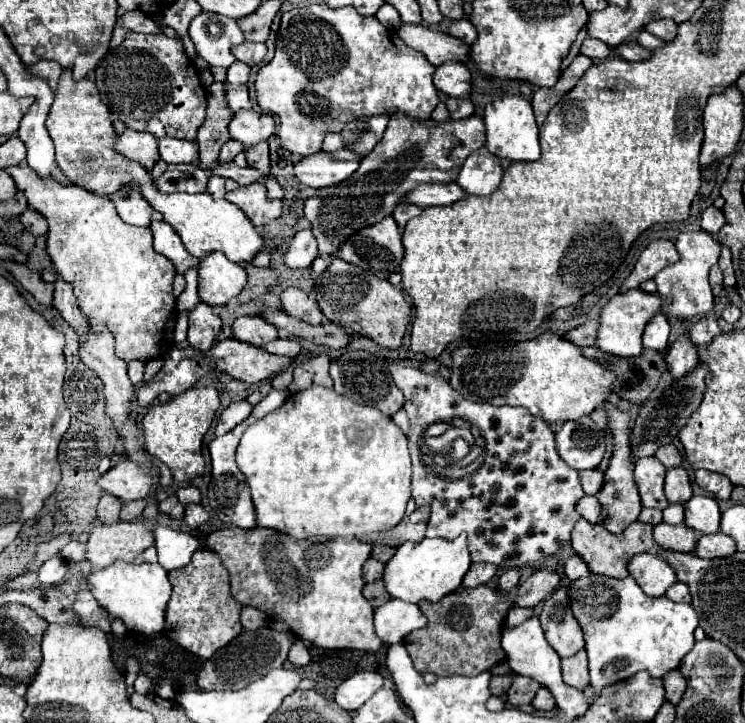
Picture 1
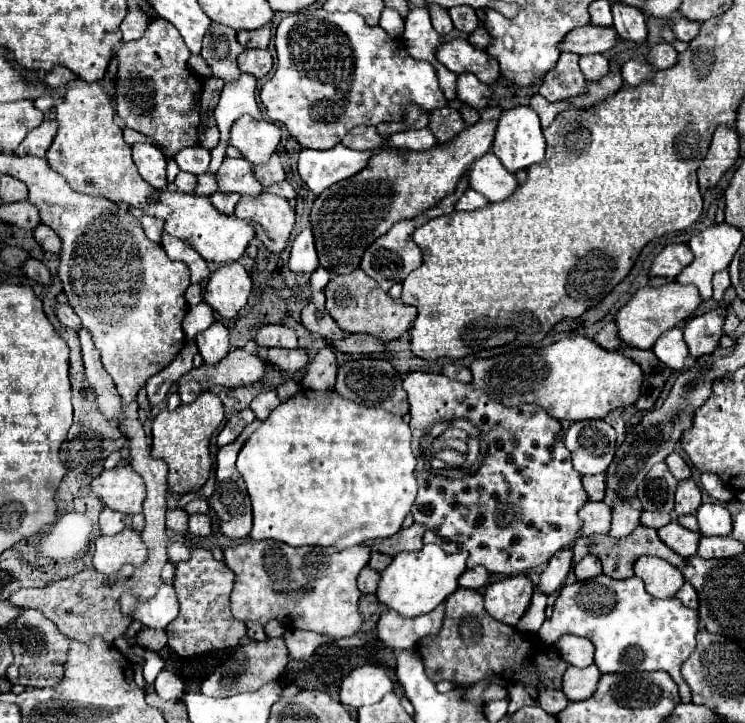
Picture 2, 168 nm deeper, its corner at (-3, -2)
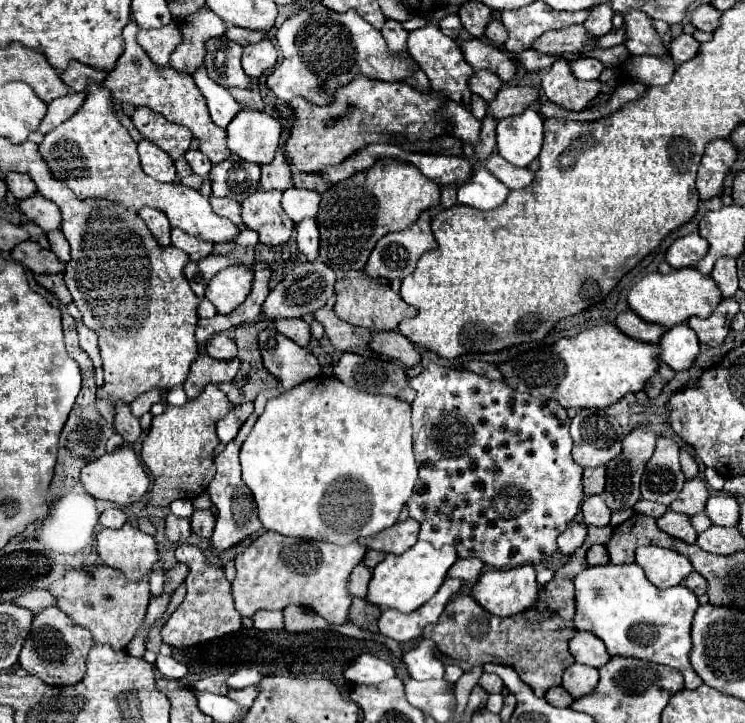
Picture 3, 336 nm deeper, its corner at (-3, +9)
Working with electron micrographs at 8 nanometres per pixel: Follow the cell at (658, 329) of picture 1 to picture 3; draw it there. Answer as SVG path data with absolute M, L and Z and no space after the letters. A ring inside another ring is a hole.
M678 324L662 336L660 350L662 350L660 358L674 372L680 372L680 370L688 370L694 364L694 360L700 354L700 342L688 324Z

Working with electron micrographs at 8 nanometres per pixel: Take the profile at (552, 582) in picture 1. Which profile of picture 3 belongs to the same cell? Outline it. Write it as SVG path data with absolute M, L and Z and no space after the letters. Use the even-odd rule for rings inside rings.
M572 520L572 524L568 524L566 532L558 538L558 550L560 550L564 556L570 556L576 548L582 546L586 534L588 534L588 532L586 532L584 522Z

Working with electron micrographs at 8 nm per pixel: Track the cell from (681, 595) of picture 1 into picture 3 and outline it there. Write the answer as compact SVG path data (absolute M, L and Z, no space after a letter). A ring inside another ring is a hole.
M692 572L692 574L684 580L684 584L686 584L692 592L696 592L696 596L702 596L702 594L706 592L706 588L708 588L706 580L704 580L698 572Z

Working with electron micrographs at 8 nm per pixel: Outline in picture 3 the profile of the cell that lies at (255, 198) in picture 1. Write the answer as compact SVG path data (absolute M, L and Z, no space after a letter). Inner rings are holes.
M258 190L242 202L244 226L258 232L260 242L268 246L286 244L292 236L294 222L280 206L282 194L276 190Z

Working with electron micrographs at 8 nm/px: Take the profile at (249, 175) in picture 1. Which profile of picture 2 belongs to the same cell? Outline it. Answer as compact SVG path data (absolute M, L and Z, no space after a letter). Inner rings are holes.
M288 181L274 183L272 187L268 187L268 191L270 191L270 193L276 193L276 195L280 195L280 197L284 197L284 199L294 199L294 195L296 195L296 191L292 189L292 185L290 185Z

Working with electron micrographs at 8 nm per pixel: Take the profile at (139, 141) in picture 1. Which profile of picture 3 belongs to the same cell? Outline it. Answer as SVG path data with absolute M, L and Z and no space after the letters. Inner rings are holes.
M142 140L138 144L138 154L140 154L142 168L148 176L152 176L160 182L174 182L176 180L174 160L164 150L160 150L156 144Z

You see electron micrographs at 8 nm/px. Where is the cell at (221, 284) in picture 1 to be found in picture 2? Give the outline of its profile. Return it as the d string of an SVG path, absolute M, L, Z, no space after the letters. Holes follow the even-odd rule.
M236 261L222 265L210 275L204 291L204 301L222 317L230 319L246 305L250 291L252 291L252 277Z

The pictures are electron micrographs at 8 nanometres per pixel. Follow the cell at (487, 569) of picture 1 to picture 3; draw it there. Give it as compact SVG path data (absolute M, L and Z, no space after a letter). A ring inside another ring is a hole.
M460 558L448 570L448 578L458 578L458 580L464 580L464 582L472 582L474 584L480 578L482 568L484 568L484 564L478 558Z

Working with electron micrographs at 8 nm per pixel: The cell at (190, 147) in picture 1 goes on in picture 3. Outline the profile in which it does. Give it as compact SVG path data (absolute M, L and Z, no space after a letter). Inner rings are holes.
M188 150L186 152L186 160L192 166L192 172L194 174L198 174L198 176L208 176L210 174L212 162L200 150Z

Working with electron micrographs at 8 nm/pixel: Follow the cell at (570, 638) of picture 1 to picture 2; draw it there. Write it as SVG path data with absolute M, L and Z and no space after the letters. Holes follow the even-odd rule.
M562 635L556 643L554 643L556 651L560 653L560 657L574 667L588 667L594 663L594 645L590 639L586 637L578 637L578 635Z

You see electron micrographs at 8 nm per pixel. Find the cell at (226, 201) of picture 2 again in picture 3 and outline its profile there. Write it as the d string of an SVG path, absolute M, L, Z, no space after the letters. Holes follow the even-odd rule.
M210 196L210 204L214 208L216 214L226 216L230 222L234 222L238 228L242 228L242 218L240 218L240 204L236 200L228 200L228 198L214 198Z

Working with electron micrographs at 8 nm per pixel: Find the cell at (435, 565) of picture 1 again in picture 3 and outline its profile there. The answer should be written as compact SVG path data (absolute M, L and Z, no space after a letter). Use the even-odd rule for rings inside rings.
M418 540L412 548L408 548L400 556L388 554L372 570L366 600L370 604L376 604L382 610L394 608L394 610L400 610L404 614L410 614L416 608L420 608L422 604L426 604L438 592L438 588L446 580L446 574L448 574L450 566L456 562L456 558L458 556L456 556L456 550L452 546L444 546L442 550L438 550L432 544Z

